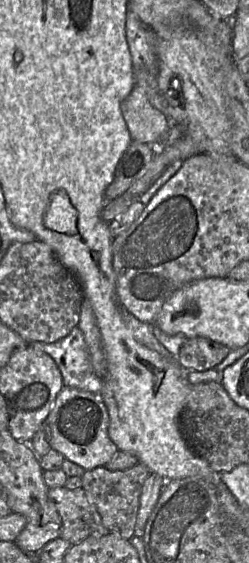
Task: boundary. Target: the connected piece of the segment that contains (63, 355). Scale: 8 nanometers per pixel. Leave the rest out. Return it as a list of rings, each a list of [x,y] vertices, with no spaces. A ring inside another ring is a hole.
[[[79,327],[54,343],[34,342],[30,346],[49,355],[57,364],[65,387],[101,393],[103,380],[94,372],[83,332]]]

